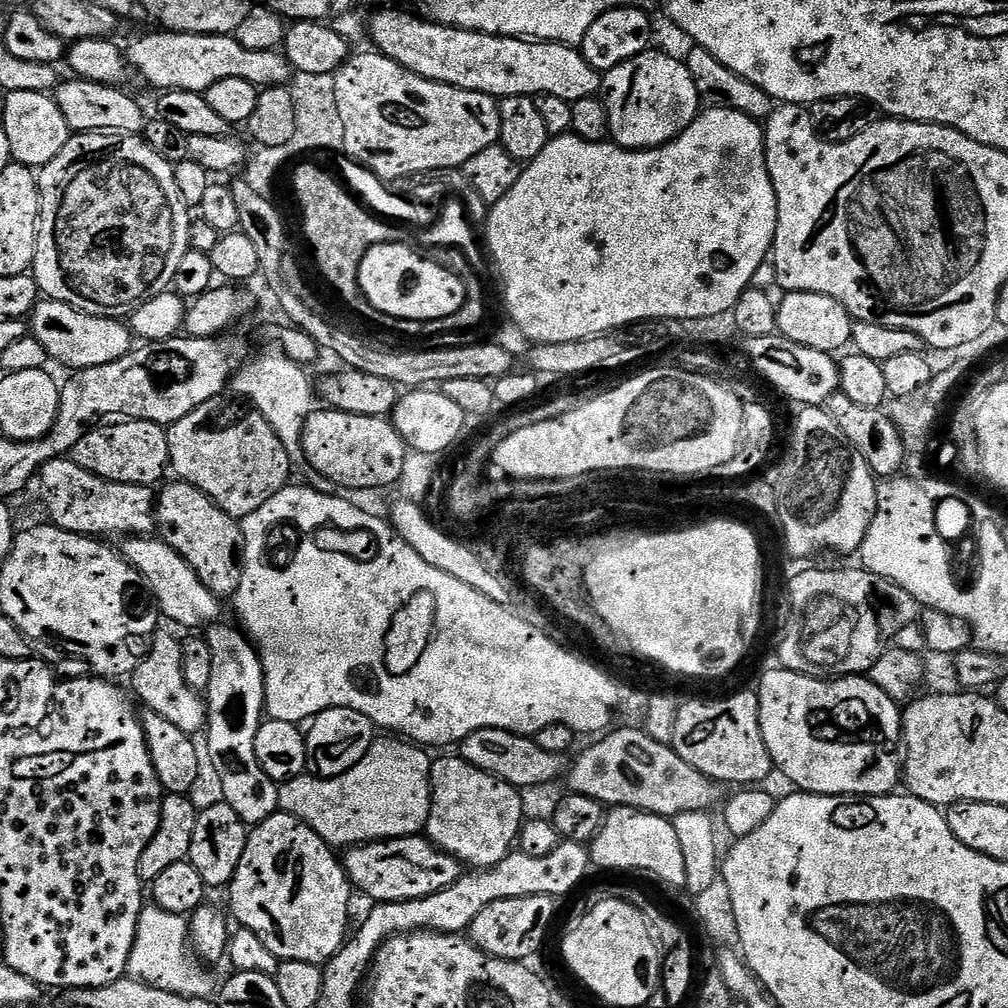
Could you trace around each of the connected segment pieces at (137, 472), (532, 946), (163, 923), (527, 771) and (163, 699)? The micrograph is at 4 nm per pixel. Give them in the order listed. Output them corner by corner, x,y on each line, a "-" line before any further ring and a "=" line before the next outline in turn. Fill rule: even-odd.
124,418
119,422
104,422
88,429
88,433
72,447
70,458
82,466
82,470
90,470
90,474
98,474
103,480
156,486
165,479
164,471
167,473
170,468
168,433
165,425
149,420
=
531,896
530,898
502,898
502,902
490,902
490,906
484,907
480,913
478,913
478,918
474,918
472,927
470,929
470,939
473,944
477,944
479,948
486,954
490,954
496,958
502,958
503,960
518,960
521,962
531,961
531,956
539,950
544,944
544,939
548,936
548,927
552,924
552,919
556,916
556,904
557,901
550,896
=
149,903
140,911
138,930
136,931
134,946
130,950
130,958
128,959
127,975
131,979
141,980
143,984
148,984
158,990
166,990
170,994
188,996
191,1000
199,1000
211,997
214,992
212,976
206,969
208,968
203,963
200,963
194,955
193,946
189,941
189,921
185,917
178,914
170,914
154,903
=
483,728
470,734
458,745
458,755
470,766
482,770
491,776
497,776
508,784
513,784
517,790
536,788
539,784
548,784
565,775
566,760
564,756
550,754
536,745
535,739
530,736
519,736
506,730
497,728
=
157,631
151,637
146,651
136,666
136,671
130,677
132,683
131,691
136,691
135,699
139,701
149,712
156,712
166,722
174,722
178,730
189,734
196,734
196,731
205,727
208,719
206,700
197,689
190,687
182,674
182,650
180,640
172,637
170,633

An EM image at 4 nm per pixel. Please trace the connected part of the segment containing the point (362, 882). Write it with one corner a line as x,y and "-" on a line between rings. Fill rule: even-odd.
427,835
399,836
393,840
374,840
371,844
354,844
343,853
342,863
348,882
357,893
369,896
369,901
385,904
386,902
410,902
414,898
430,898
446,886
454,886
459,876
464,875
465,865
456,856
449,856
438,845
433,844

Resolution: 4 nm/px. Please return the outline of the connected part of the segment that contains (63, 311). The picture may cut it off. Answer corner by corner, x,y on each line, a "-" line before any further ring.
47,298
41,299
30,313
30,335
44,347
49,361
65,364
68,370
106,366
106,362
118,362
127,352
134,347
132,329
123,319
111,316
95,316
86,314
66,302
58,302

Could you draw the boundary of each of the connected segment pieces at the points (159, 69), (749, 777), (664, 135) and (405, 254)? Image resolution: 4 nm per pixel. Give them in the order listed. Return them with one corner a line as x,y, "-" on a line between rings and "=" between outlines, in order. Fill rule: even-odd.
155,31
149,36
138,37
126,48
126,60
140,71
142,79
160,88
156,90
204,94
210,86
214,86
214,82
223,82
225,78
242,78
258,90
263,90
287,85
293,79
292,63
285,58
283,51
246,50
235,35
199,36
189,32
=
755,691
736,692
725,700
692,700
676,710
672,748
702,774
725,786
760,786
774,765
762,738
760,698
=
649,50
642,54
638,54
626,62
622,62
622,66
614,66
609,72
603,73
602,99
606,106
606,110
608,111
608,117
610,118
611,139
615,141
615,143
619,144
621,148
634,148
637,150
657,148
666,142
670,142
674,138
678,138
678,134
682,134
682,130
686,130
686,126
690,126
690,122
694,122
694,118
700,115
702,111
702,98
694,86
694,78
690,78
690,70
688,69
687,63
685,63
683,59
675,60
674,57
667,56
664,52
655,52
655,50
=
379,244
364,255
360,262
360,283
361,294
366,297
370,306
376,312
387,316
393,316
400,322
415,322
417,320
441,320
457,315
463,309
466,298
466,290
462,282
450,270
446,270
431,255
423,256
415,252
412,244

